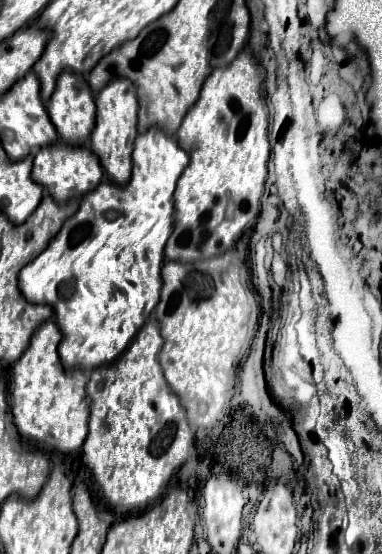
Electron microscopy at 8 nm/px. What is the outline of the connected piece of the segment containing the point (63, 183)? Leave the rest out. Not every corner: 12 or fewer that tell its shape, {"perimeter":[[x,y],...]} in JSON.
{"perimeter":[[62,140],[40,148],[32,180],[64,204],[104,178],[96,156]]}

